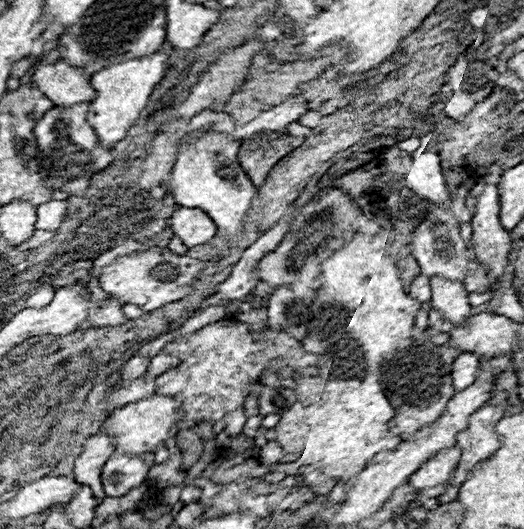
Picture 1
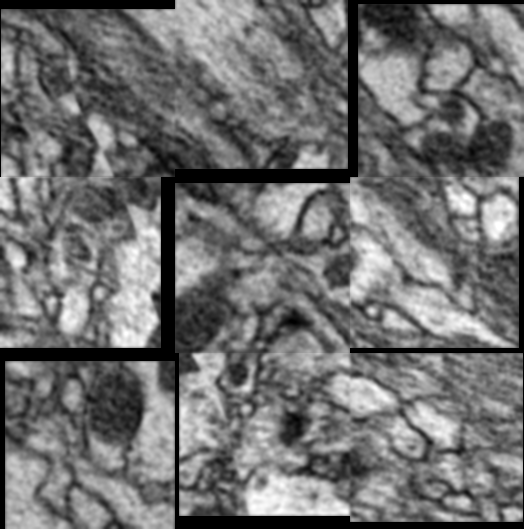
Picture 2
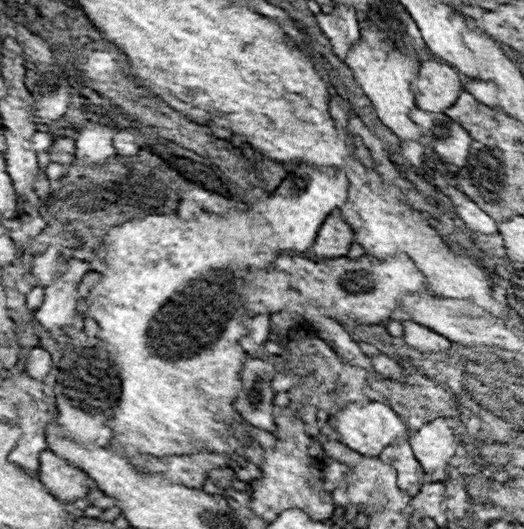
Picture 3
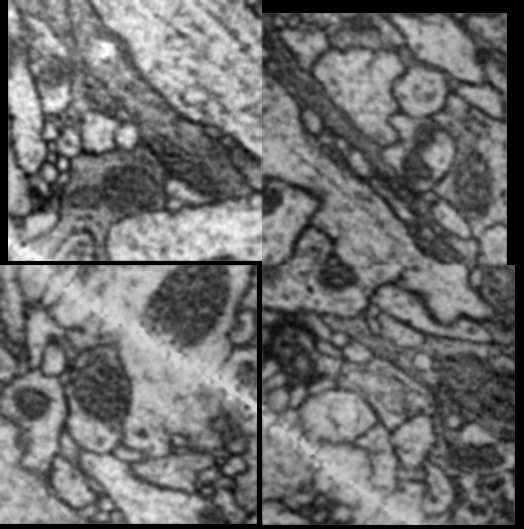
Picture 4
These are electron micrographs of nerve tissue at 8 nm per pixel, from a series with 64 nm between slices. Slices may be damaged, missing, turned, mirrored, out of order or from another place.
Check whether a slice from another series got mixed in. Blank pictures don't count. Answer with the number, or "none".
none

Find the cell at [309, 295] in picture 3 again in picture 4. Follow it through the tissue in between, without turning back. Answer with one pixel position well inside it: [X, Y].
[335, 282]

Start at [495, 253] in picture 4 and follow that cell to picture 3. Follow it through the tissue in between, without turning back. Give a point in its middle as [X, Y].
[523, 239]

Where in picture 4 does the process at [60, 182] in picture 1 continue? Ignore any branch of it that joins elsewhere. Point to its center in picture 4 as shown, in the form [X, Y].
[425, 154]

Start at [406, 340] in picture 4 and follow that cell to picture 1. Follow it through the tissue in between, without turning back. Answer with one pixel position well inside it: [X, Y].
[105, 312]

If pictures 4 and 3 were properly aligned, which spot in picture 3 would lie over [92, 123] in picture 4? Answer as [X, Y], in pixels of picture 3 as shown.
[87, 132]

